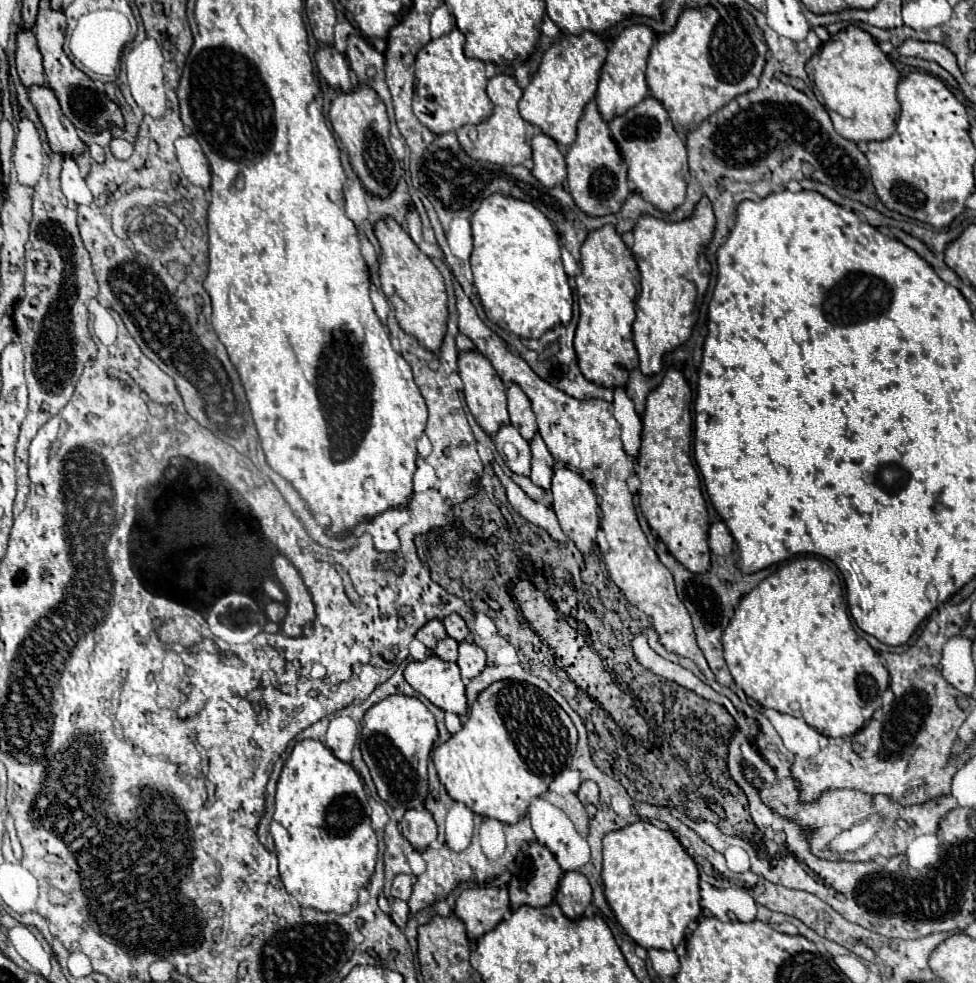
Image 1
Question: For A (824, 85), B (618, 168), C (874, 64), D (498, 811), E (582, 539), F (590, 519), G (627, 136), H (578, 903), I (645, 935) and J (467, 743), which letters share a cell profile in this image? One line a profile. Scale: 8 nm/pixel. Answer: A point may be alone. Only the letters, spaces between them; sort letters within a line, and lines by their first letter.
A C
B
D J
E F
G
H
I

